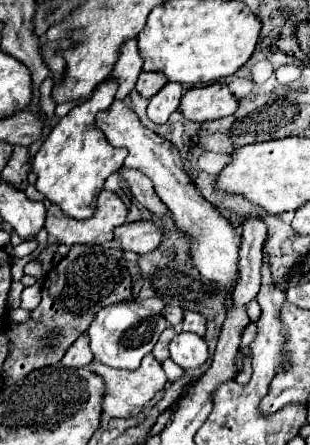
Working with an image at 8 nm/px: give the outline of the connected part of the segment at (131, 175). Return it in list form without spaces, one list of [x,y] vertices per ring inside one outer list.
[[[123,167],[121,175],[127,179],[127,183],[129,183],[129,187],[131,187],[135,199],[137,199],[151,215],[155,215],[155,217],[161,219],[161,217],[165,217],[165,215],[169,213],[169,209],[165,207],[165,203],[163,203],[163,201],[159,199],[159,195],[155,193],[153,183],[151,183],[141,171]]]

